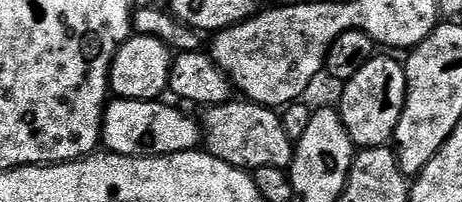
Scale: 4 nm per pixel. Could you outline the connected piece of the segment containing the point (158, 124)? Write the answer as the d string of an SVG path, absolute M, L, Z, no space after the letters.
M112 97L103 110L102 145L110 153L130 158L160 158L196 149L201 142L201 126L183 110L166 106L163 100L143 102L141 99Z

